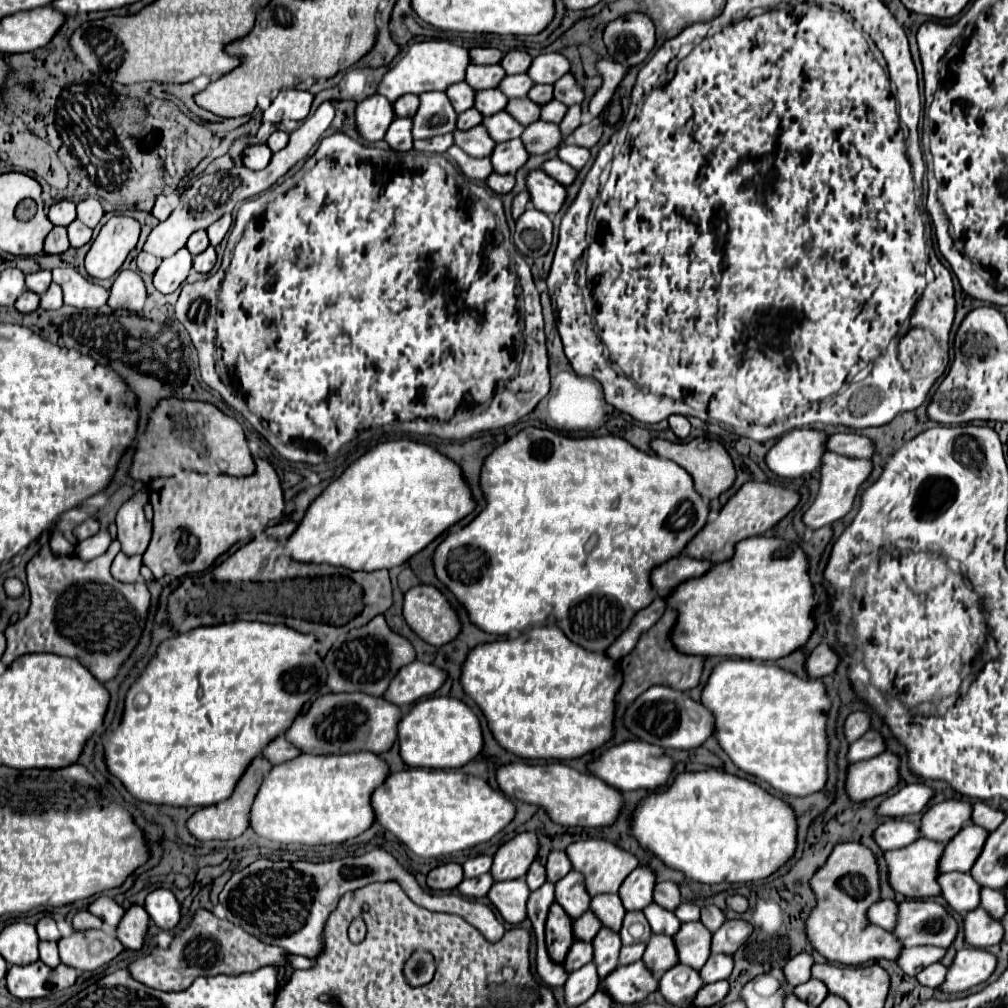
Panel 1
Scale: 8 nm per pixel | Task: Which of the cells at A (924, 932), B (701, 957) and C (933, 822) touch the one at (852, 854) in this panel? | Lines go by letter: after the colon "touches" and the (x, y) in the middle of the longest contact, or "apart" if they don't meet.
A: touches (898, 938)
B: apart
C: apart

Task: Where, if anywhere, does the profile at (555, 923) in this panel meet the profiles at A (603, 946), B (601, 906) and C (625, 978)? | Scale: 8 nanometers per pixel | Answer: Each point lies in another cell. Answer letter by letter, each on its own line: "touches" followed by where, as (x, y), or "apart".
A: apart
B: apart
C: apart

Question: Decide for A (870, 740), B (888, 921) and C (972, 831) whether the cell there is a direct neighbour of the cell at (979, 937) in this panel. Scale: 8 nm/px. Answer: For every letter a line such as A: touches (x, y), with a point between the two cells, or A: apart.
A: apart
B: apart
C: apart

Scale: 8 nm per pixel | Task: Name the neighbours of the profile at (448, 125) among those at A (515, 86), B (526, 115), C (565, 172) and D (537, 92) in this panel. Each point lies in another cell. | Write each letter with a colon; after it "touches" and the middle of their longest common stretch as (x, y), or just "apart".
A: apart
B: apart
C: apart
D: apart

